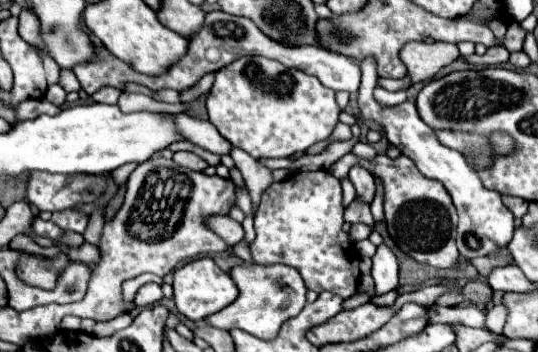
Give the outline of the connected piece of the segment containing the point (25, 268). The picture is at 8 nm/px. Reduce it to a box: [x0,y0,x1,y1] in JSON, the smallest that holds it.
[17,251,69,289]

